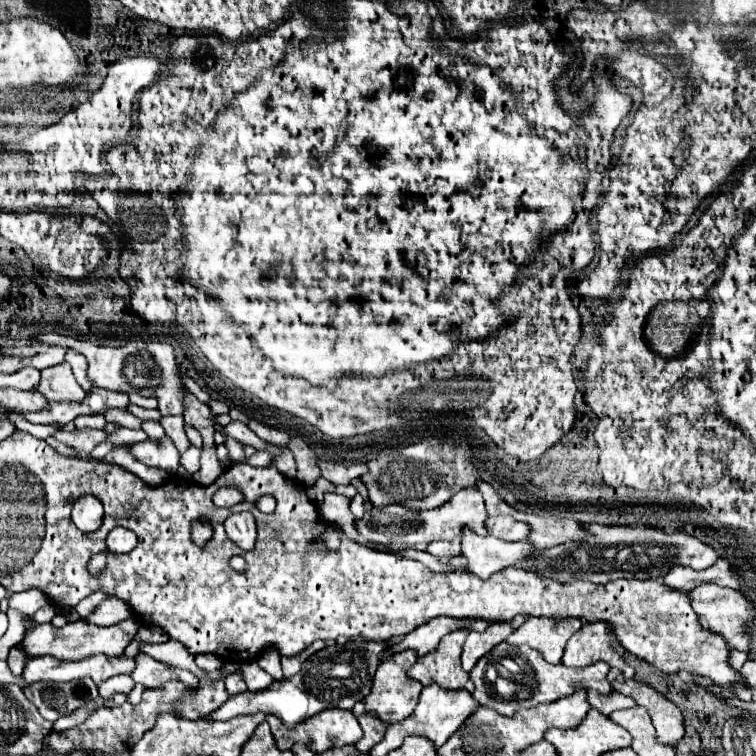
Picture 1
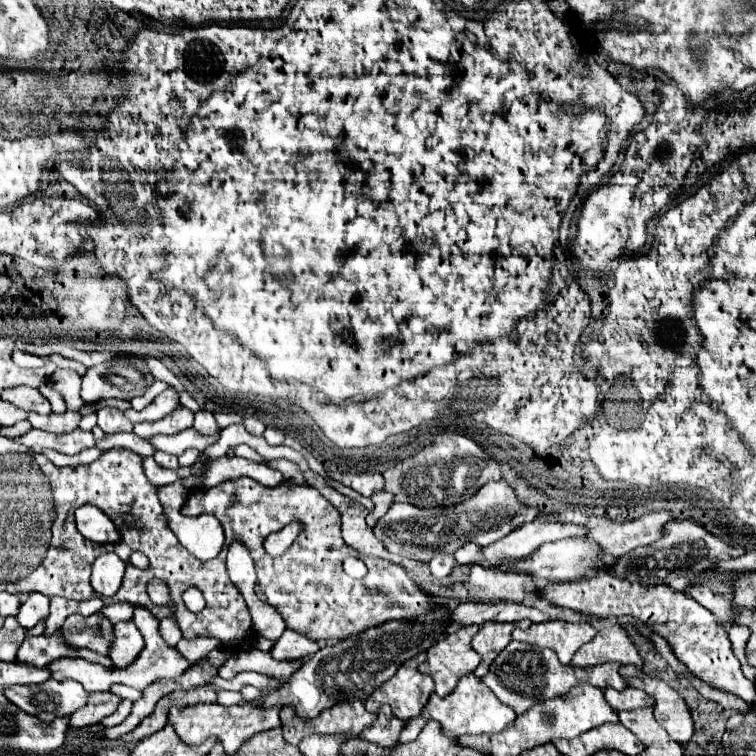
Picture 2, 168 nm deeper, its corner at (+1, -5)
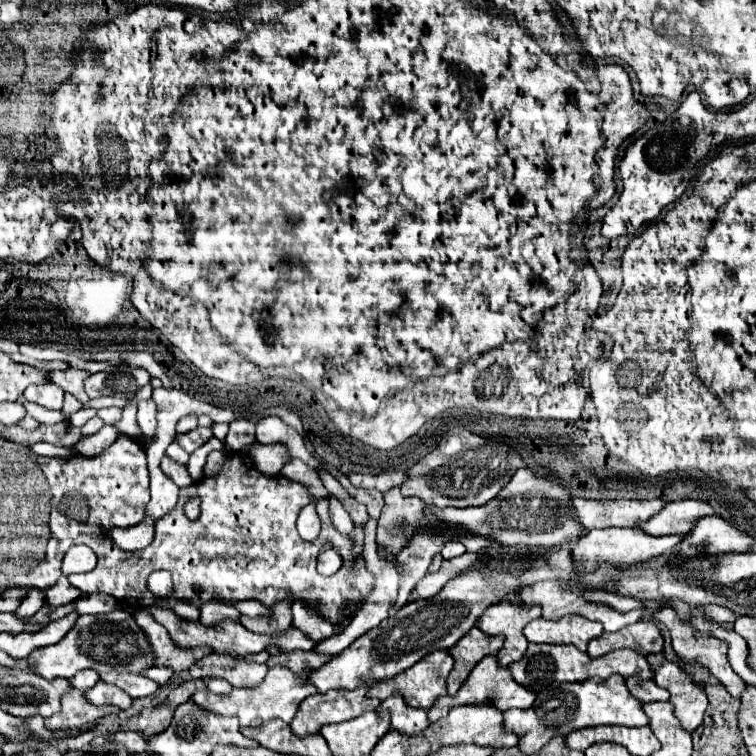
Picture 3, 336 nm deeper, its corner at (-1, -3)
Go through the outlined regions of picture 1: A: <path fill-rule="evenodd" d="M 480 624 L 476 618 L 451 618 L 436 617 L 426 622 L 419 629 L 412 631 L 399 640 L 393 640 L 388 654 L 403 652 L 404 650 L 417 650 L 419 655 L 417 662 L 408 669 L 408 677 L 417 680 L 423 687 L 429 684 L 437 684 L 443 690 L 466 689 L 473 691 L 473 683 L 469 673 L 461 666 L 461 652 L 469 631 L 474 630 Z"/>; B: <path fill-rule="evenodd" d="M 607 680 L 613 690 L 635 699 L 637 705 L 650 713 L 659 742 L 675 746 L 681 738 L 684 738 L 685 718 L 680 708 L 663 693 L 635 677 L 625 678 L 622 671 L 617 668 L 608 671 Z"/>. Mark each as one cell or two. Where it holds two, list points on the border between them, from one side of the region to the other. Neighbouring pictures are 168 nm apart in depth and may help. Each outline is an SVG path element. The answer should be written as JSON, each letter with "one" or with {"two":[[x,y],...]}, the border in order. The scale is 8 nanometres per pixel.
{"A":{"two":[[469,630],[459,628],[449,631],[435,647],[419,656]]},"B":"one"}

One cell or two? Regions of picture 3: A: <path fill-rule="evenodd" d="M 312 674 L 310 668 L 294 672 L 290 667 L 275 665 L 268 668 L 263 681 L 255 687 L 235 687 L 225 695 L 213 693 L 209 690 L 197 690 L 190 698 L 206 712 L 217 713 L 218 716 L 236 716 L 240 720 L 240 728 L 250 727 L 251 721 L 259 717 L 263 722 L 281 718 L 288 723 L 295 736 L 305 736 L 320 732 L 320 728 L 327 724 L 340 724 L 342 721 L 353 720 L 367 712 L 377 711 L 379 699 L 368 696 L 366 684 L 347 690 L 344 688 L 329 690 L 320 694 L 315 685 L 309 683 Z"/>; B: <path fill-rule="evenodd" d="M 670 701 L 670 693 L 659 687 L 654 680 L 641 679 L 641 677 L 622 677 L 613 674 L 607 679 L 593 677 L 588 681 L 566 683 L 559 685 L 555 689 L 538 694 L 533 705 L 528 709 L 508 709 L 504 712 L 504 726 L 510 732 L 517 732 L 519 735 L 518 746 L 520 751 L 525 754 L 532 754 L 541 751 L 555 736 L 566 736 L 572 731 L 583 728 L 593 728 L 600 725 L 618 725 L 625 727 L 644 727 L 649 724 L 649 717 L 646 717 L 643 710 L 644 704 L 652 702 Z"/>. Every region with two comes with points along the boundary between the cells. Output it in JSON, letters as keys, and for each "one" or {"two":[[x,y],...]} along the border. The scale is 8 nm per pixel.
{"A":{"two":[[319,694],[308,696],[299,705],[291,721],[288,723]]},"B":{"two":[[626,678],[626,688],[643,704]]}}

